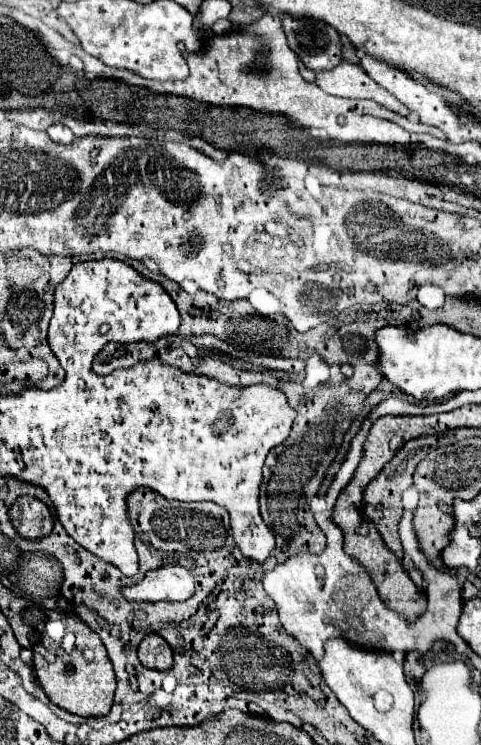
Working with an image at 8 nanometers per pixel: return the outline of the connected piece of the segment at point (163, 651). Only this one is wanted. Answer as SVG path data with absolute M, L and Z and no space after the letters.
M153 635L153 641L155 641L155 671L171 669L171 665L173 665L173 651L171 651L171 647L159 635Z

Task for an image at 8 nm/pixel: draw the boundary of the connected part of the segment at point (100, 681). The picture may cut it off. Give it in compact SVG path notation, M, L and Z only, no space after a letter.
M53 665L49 677L39 681L39 685L57 707L81 717L103 717L111 711L117 681L111 665Z

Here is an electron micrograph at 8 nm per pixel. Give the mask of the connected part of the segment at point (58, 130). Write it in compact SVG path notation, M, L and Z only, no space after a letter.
M61 123L51 125L51 127L47 129L47 135L49 135L53 141L63 143L63 145L71 143L71 141L73 141L73 137L75 137L75 135L71 133L71 129L69 129L69 127L65 127L65 125L61 125Z

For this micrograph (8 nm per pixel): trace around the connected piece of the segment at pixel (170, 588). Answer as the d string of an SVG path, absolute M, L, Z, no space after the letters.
M169 563L149 571L141 583L121 587L121 595L131 603L185 601L195 593L195 579L189 569Z

